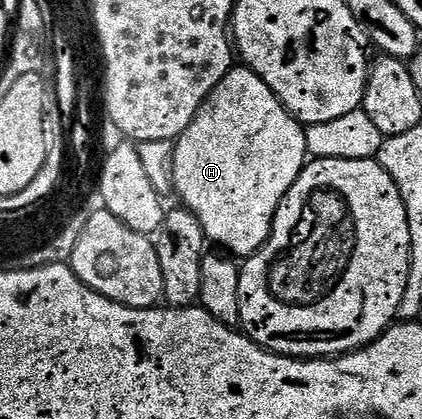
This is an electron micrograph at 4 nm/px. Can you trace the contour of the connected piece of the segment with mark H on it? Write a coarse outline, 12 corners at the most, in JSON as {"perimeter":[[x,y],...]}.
{"perimeter":[[247,66],[171,152],[180,203],[234,257],[265,245],[306,129]]}

